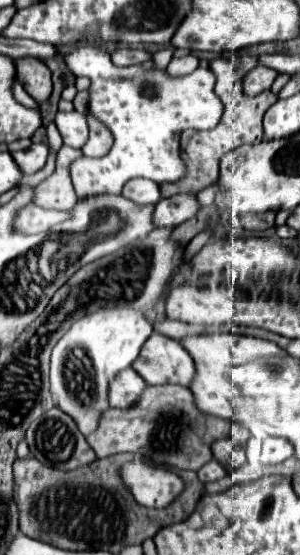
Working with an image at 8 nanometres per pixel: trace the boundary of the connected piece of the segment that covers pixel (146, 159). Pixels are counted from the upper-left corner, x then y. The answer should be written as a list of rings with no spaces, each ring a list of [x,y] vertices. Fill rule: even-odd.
[[[90,43],[72,45],[64,55],[64,61],[74,77],[88,77],[92,81],[88,89],[88,111],[92,117],[102,121],[114,137],[114,145],[104,157],[78,157],[70,165],[78,197],[100,193],[120,195],[124,183],[134,177],[152,179],[158,185],[176,183],[186,177],[186,163],[180,157],[182,131],[214,129],[224,111],[222,101],[214,95],[216,75],[210,69],[198,67],[184,77],[172,77],[166,69],[158,69],[152,59],[142,65],[120,69],[112,63],[104,47]],[[144,83],[154,83],[158,95],[152,99],[140,95]]]

